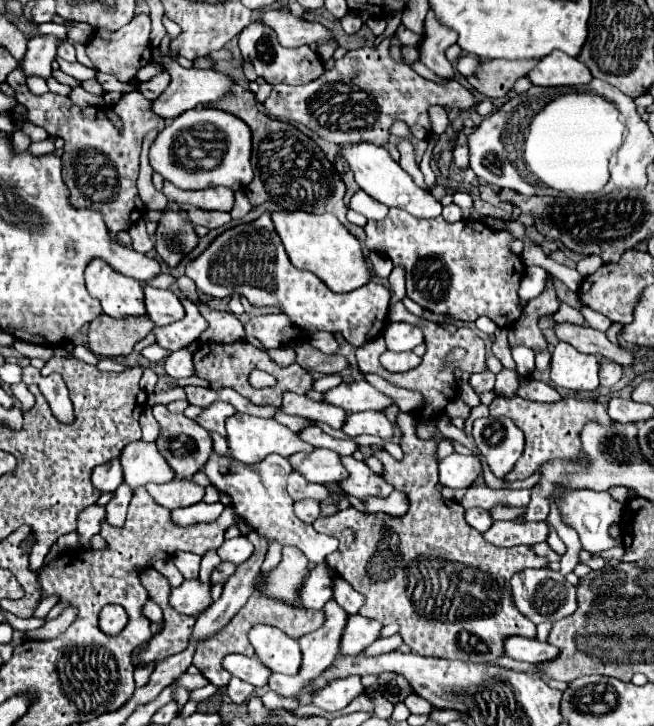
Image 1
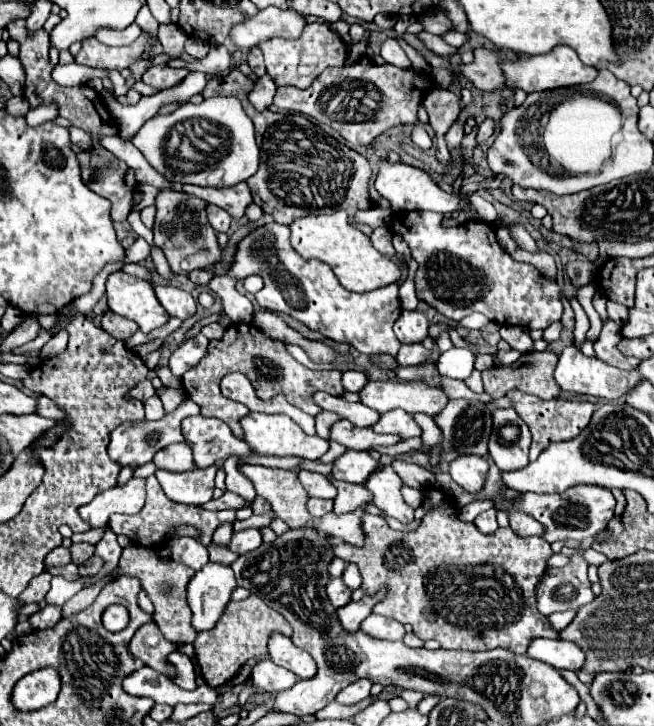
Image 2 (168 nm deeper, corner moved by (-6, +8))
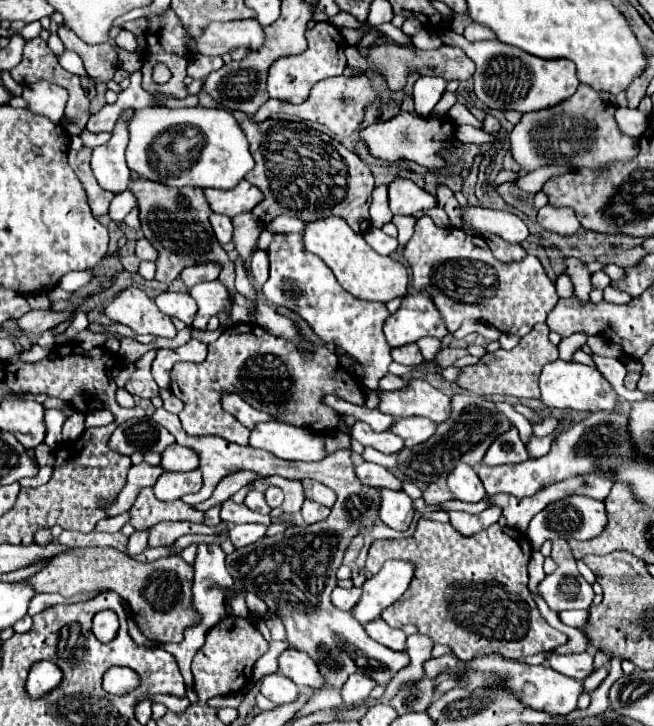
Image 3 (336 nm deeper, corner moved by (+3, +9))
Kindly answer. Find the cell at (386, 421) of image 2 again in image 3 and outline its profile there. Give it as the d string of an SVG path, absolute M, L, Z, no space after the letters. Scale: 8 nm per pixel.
M408 416L408 418L398 418L392 426L390 432L398 434L406 448L412 448L416 444L422 444L428 440L428 436L434 434L434 422L418 416Z

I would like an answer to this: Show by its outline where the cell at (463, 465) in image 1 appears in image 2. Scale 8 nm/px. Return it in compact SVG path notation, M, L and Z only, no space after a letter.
M461 455L449 465L453 481L467 493L479 493L487 481L489 463L477 455Z

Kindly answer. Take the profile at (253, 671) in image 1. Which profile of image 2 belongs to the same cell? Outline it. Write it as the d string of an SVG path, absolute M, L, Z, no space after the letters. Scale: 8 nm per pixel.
M271 659L259 661L251 669L251 679L257 687L263 687L269 693L279 693L283 689L291 689L291 685L295 685L295 681L297 681L297 677L291 671L275 665Z

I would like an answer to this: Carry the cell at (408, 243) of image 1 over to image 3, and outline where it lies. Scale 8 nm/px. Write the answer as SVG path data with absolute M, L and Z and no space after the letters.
M422 216L416 224L414 236L404 248L404 258L410 264L412 270L412 288L422 294L430 294L434 300L446 328L450 332L456 332L464 320L484 320L492 326L496 326L500 332L526 336L534 324L544 322L548 312L558 302L556 288L546 276L540 260L536 256L526 256L518 264L504 264L492 256L492 250L488 248L486 240L478 234L466 234L462 228L438 228L430 216Z

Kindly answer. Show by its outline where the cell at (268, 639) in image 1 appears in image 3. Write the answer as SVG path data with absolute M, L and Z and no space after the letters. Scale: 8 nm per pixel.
M292 648L284 650L278 656L278 672L294 680L298 688L322 686L322 676L318 676L318 666L314 664L314 660L310 660L310 656L306 656L304 652Z

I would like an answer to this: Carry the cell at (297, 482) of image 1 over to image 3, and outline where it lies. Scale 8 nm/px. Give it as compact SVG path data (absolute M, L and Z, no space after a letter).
M302 480L302 486L304 486L306 498L310 498L310 500L314 500L314 502L318 502L318 504L324 504L324 506L330 508L330 506L334 504L334 500L336 500L334 490L330 490L330 488L324 486L324 484L318 484L318 482L314 482L314 480Z

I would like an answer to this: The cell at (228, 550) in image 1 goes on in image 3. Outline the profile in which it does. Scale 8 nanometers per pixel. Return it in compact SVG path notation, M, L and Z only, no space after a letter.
M236 524L228 536L234 544L234 548L244 548L248 544L258 542L262 536L266 534L266 526L264 524Z

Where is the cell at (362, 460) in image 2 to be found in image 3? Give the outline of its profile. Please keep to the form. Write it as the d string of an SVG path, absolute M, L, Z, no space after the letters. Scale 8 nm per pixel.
M356 458L356 462L354 462L354 474L366 486L374 486L374 488L382 486L382 488L394 488L394 490L402 488L400 480L390 470L386 470L384 466L378 466L374 462L366 462L366 460Z

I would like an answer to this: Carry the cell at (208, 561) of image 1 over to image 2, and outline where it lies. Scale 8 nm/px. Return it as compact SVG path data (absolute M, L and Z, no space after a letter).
M223 523L219 525L219 529L213 533L213 543L217 545L227 545L229 539L233 535L233 523Z

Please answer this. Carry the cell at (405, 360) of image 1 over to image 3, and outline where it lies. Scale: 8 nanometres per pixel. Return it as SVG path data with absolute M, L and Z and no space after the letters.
M406 344L402 348L392 348L392 358L394 358L394 362L406 364L406 366L418 366L424 360L416 344Z

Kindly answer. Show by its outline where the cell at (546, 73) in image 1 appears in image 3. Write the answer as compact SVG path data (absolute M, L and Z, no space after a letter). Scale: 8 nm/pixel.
M450 28L438 30L438 36L444 44L458 46L470 56L476 64L474 74L474 92L476 96L488 106L496 110L518 110L518 112L530 112L554 106L568 96L572 96L578 88L576 78L576 66L572 60L556 58L546 60L532 54L526 54L518 48L510 48L502 44L500 40L484 40L484 42L468 42L464 36L456 34Z

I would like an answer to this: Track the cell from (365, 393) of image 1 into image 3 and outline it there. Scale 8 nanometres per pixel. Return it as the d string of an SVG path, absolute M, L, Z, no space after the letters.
M410 378L408 386L400 390L380 390L378 398L378 410L392 418L424 416L442 422L450 412L450 396L442 394L422 378Z

